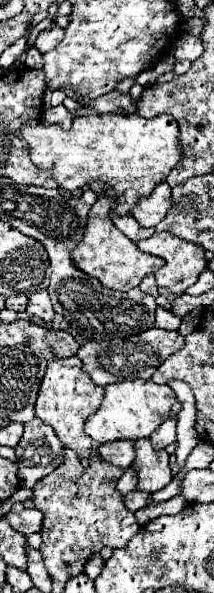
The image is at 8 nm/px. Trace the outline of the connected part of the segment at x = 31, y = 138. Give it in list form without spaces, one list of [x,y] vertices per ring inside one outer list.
[[[106,113],[106,115],[78,115],[72,119],[70,129],[62,129],[60,125],[38,125],[38,127],[24,127],[22,139],[28,141],[30,159],[40,169],[46,169],[56,179],[58,187],[66,191],[76,191],[84,187],[84,183],[100,179],[106,181],[116,197],[118,197],[118,215],[130,215],[134,205],[140,199],[150,197],[154,187],[162,183],[168,173],[182,161],[182,145],[180,145],[180,129],[174,117],[170,115],[156,115],[154,119],[144,119],[138,113]]]

